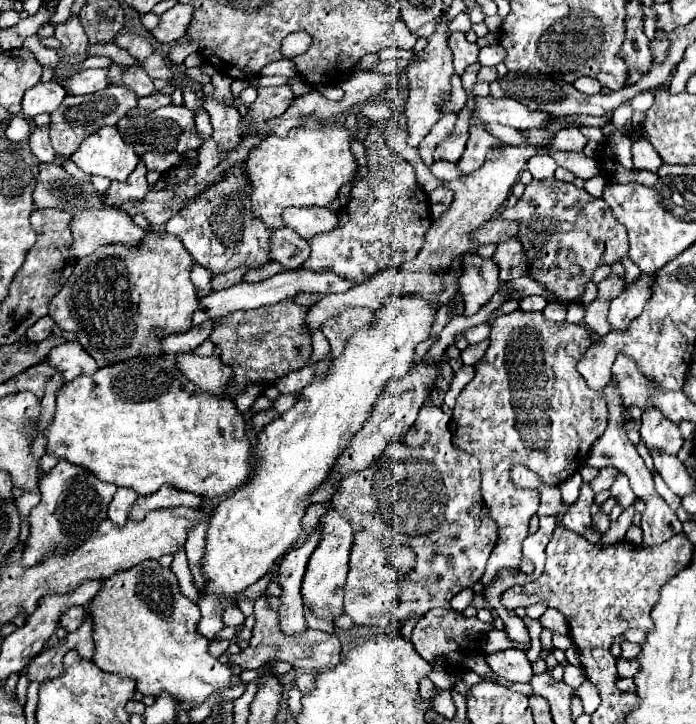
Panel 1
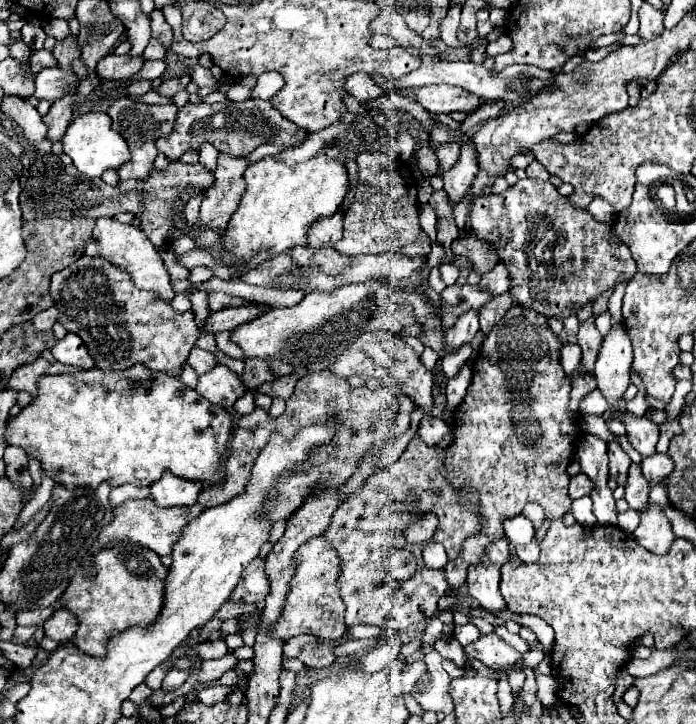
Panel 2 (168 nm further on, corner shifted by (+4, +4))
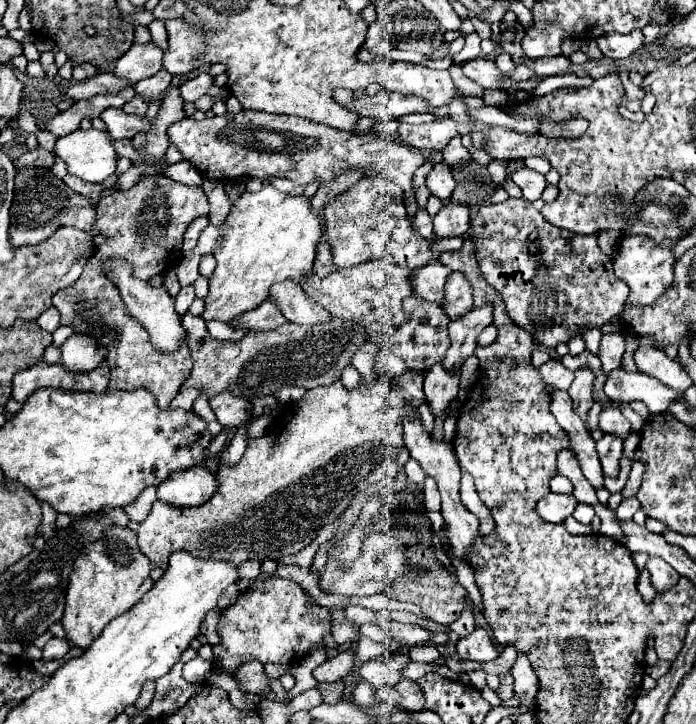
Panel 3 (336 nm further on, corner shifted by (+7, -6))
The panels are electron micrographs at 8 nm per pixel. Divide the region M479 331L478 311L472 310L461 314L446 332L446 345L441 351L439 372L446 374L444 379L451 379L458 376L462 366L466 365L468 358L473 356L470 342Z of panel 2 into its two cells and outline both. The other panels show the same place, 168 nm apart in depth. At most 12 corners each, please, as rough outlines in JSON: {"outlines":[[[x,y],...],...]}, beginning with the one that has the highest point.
{"outlines":[[[478,311],[461,314],[446,332],[440,354],[470,344],[478,331]],[[470,344],[458,352],[443,355],[439,372],[444,379],[458,376],[468,358],[473,356]]]}

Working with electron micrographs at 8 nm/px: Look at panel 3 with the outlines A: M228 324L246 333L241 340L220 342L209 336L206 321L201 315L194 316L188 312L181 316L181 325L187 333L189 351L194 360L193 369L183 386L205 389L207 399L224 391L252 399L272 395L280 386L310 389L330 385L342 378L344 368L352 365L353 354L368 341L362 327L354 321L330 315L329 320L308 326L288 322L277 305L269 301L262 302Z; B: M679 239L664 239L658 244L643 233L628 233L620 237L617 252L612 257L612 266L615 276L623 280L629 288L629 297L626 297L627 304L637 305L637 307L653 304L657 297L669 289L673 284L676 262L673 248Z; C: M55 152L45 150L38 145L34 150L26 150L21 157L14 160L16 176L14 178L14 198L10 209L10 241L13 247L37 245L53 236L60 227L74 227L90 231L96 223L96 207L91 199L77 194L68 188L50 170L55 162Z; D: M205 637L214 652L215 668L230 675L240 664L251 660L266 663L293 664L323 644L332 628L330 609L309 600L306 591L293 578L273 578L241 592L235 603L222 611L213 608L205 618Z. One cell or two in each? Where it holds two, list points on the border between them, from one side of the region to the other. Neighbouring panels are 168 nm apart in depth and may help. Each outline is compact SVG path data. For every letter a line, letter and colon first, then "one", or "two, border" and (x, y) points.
A: two, border (286, 321), (272, 329), (245, 332)
B: one
C: two, border (16, 169), (18, 167), (30, 166), (47, 167), (49, 169)
D: two, border (222, 611), (216, 626), (219, 640), (213, 647)

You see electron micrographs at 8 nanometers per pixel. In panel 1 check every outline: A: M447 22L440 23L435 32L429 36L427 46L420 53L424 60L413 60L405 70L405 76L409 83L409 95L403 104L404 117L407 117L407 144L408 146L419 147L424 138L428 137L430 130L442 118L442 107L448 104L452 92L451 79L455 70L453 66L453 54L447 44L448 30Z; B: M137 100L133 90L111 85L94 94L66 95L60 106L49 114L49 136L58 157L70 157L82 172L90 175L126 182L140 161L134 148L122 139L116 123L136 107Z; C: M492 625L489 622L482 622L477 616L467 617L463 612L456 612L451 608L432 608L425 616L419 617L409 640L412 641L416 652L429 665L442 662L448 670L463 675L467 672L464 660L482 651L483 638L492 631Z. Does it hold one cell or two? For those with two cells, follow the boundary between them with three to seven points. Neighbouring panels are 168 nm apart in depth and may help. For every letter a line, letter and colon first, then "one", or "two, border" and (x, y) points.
A: one
B: two, border (115, 126), (105, 125), (90, 133), (70, 156)
C: one

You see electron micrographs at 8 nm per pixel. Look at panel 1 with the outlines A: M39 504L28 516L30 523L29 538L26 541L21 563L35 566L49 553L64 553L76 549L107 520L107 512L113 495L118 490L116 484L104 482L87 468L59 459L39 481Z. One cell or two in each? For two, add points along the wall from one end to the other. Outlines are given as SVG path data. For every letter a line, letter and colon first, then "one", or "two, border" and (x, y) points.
A: one

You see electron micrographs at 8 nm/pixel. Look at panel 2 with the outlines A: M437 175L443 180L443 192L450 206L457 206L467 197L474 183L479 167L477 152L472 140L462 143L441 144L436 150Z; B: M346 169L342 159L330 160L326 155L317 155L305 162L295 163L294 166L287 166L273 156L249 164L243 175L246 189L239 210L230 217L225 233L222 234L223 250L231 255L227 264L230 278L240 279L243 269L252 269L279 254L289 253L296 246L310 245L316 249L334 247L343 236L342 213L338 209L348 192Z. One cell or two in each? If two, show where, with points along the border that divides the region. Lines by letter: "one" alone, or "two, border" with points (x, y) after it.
A: two, border (461, 146), (455, 164), (441, 175)
B: two, border (338, 212), (316, 220), (308, 228), (306, 233), (308, 244)

